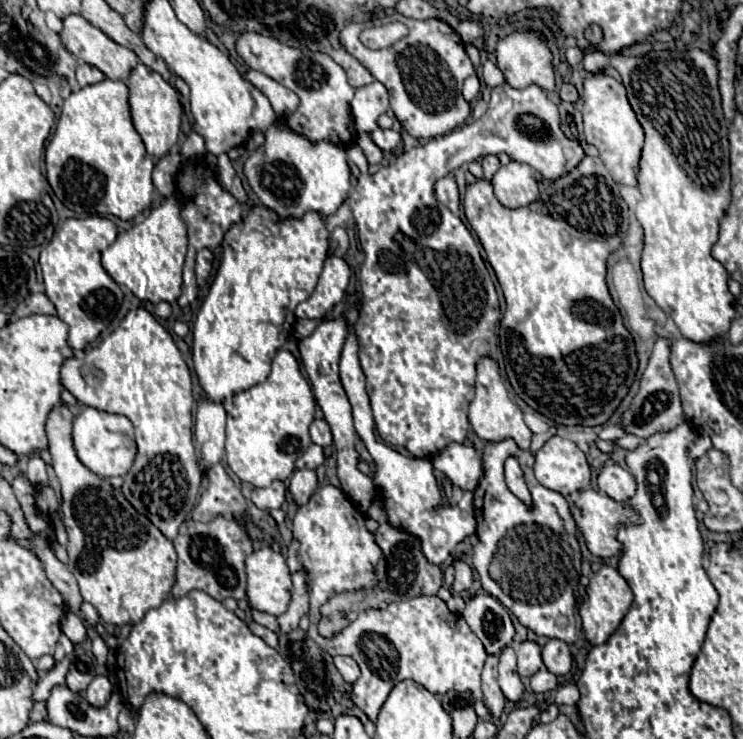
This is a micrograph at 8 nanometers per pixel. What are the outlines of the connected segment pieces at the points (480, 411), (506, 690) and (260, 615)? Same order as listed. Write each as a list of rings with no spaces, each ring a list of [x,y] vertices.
[[[483,357],[477,365],[477,391],[475,391],[475,399],[469,405],[469,421],[477,437],[483,441],[497,443],[503,439],[513,439],[519,445],[519,449],[529,449],[531,445],[531,431],[523,421],[523,413],[509,399],[503,379],[497,373],[497,363],[489,357]]]
[[[511,645],[499,655],[499,687],[509,701],[519,701],[523,695],[523,683],[517,675],[517,659]]]
[[[251,605],[251,613],[253,613],[253,619],[255,619],[257,623],[261,623],[261,625],[273,629],[273,631],[277,631],[277,623],[275,623],[275,617],[273,617],[273,615],[263,613],[263,611],[257,611],[253,605]]]

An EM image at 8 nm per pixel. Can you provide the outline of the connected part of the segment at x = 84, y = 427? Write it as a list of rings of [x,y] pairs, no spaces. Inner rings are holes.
[[[83,407],[73,423],[73,441],[79,461],[101,477],[123,477],[137,455],[133,425],[123,415],[111,415],[93,407]]]

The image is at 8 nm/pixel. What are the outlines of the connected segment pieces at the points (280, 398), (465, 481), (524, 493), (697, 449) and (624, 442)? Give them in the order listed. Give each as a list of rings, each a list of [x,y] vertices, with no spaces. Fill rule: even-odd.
[[[281,349],[273,357],[267,381],[237,393],[233,409],[227,413],[227,465],[253,487],[269,487],[275,479],[285,481],[295,467],[295,461],[311,445],[309,425],[315,419],[315,397],[311,385],[299,371],[297,359]]]
[[[463,443],[447,445],[441,453],[431,457],[431,463],[435,469],[443,471],[453,485],[459,485],[461,489],[467,491],[475,491],[483,475],[479,453]]]
[[[509,457],[505,461],[505,481],[507,481],[507,487],[521,499],[521,501],[527,501],[529,503],[529,491],[525,487],[525,481],[521,479],[523,471],[519,467],[519,461],[515,457]]]
[[[699,437],[697,441],[695,441],[695,445],[689,449],[689,455],[697,461],[699,457],[703,457],[707,451],[711,449],[711,443],[709,443],[709,437]]]
[[[625,435],[623,439],[619,439],[619,441],[615,441],[619,447],[623,447],[623,449],[635,449],[635,447],[641,447],[641,445],[645,445],[647,443],[647,439],[643,439],[643,437],[635,437],[635,435]]]

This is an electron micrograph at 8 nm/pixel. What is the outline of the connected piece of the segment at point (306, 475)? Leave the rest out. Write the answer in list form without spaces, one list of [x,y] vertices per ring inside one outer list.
[[[295,471],[289,481],[289,493],[297,505],[305,505],[317,489],[315,471]]]

